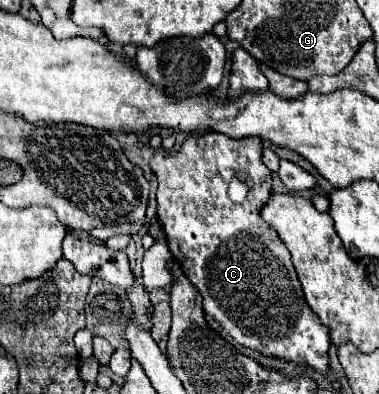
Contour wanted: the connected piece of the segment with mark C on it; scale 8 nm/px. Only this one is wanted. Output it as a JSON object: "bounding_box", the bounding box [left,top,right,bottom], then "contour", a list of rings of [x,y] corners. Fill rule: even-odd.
{"bounding_box":[150,133,330,373],"contour":[[[220,133],[192,135],[180,145],[180,151],[172,155],[158,149],[150,159],[150,167],[158,175],[158,219],[166,233],[172,259],[200,291],[204,299],[204,311],[212,315],[240,345],[250,347],[266,357],[282,357],[288,361],[312,365],[318,373],[326,373],[330,349],[328,327],[322,325],[322,321],[314,317],[306,305],[286,245],[260,217],[260,209],[272,193],[272,177],[262,163],[262,139],[232,139]],[[232,179],[248,185],[248,197],[244,203],[234,203],[228,197],[228,185]]]}

